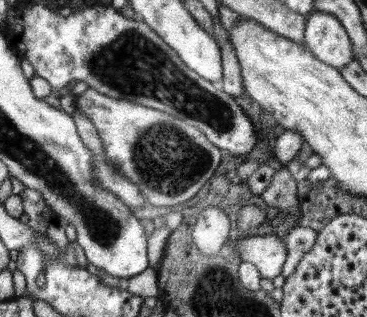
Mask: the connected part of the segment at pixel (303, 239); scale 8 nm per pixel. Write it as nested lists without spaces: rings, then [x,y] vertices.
[[[301,225],[292,229],[287,236],[283,238],[287,246],[287,260],[282,269],[281,277],[287,279],[297,269],[301,257],[305,255],[313,246],[317,233],[311,228],[303,228]]]

